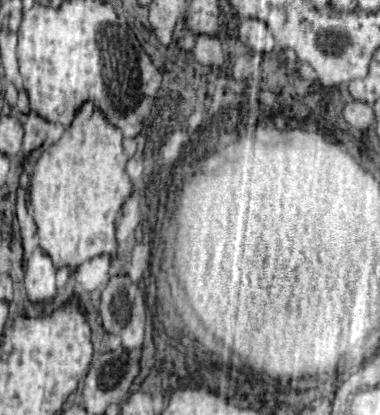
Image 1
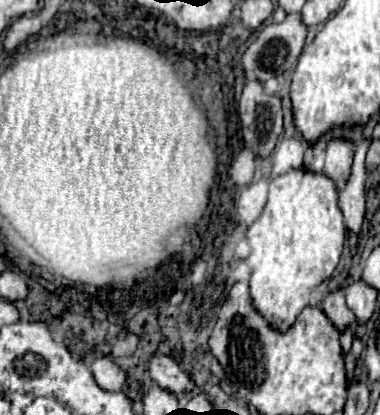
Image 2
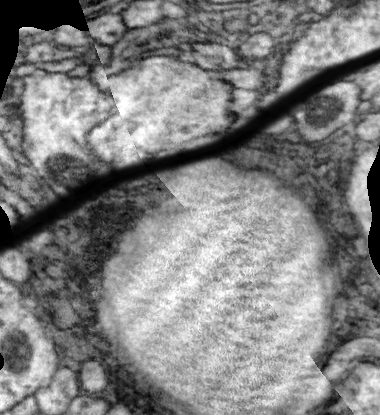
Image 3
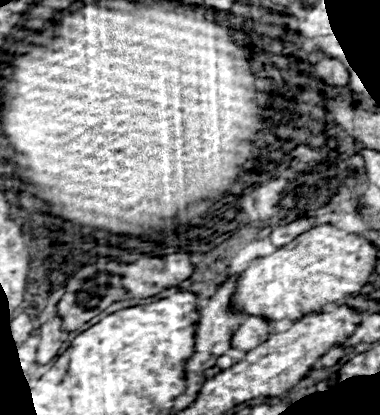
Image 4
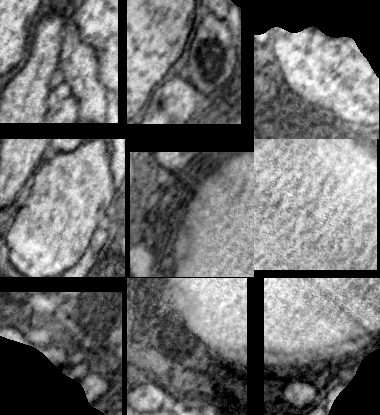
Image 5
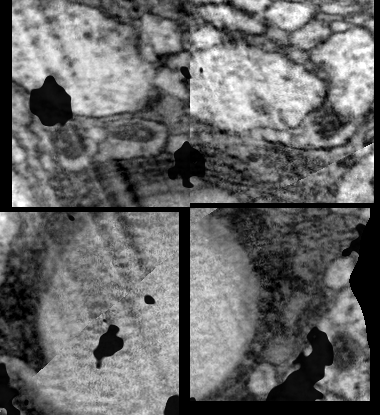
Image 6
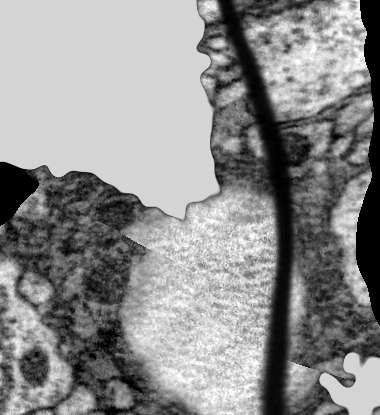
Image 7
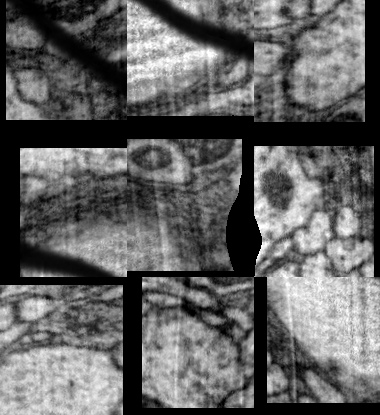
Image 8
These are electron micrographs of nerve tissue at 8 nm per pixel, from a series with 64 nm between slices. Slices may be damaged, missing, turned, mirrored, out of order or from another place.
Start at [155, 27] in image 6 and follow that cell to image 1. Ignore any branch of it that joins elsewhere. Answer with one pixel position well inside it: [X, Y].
[3, 293]

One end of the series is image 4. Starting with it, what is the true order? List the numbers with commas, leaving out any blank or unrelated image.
4, 5, 7, 6, 3, 2, 1, 8

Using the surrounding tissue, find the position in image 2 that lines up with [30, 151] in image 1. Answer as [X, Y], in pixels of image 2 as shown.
[344, 275]

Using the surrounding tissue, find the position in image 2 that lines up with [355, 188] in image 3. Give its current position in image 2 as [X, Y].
[198, 23]

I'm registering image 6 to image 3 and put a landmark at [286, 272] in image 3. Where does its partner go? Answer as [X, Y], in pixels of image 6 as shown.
[80, 291]

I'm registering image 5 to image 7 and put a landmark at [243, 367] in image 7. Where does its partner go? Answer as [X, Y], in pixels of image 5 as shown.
[333, 287]

